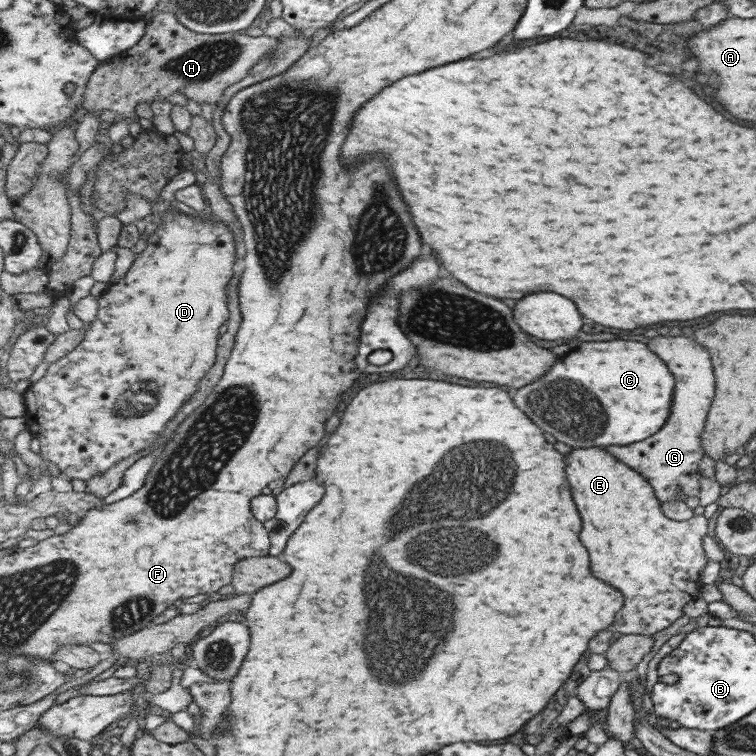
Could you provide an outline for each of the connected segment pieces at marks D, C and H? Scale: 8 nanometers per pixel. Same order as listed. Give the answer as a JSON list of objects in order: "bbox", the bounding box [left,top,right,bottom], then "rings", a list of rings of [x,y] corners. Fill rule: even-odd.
[{"bbox":[23,207,239,482],"rings":[[[174,207],[168,209],[161,217],[158,228],[148,238],[148,244],[145,250],[139,253],[125,276],[115,284],[110,284],[108,288],[99,295],[99,312],[97,319],[89,324],[89,332],[85,340],[72,350],[67,356],[51,364],[46,374],[37,382],[31,384],[29,389],[23,394],[25,397],[25,408],[27,409],[28,430],[33,436],[40,440],[40,455],[45,461],[51,461],[59,471],[69,478],[81,479],[87,482],[90,478],[107,473],[118,462],[124,458],[146,449],[160,437],[160,434],[166,429],[167,424],[183,408],[191,394],[197,392],[199,384],[191,384],[201,380],[211,366],[216,363],[218,355],[219,339],[221,338],[221,326],[230,320],[229,294],[227,286],[232,281],[237,267],[237,254],[239,248],[235,244],[235,235],[225,224],[219,224],[213,220],[211,212],[199,214],[199,218],[194,218],[175,210]]]},{"bbox":[516,342,673,448],"rings":[[[583,342],[534,383],[516,389],[516,405],[552,439],[571,448],[628,445],[657,432],[669,414],[673,376],[641,342]]]},{"bbox":[84,8,280,120],"rings":[[[168,8],[160,12],[155,18],[147,22],[145,36],[141,38],[139,44],[133,48],[109,58],[107,62],[102,62],[97,70],[92,74],[91,84],[88,85],[85,96],[84,109],[92,112],[97,110],[112,110],[120,118],[125,120],[136,120],[135,106],[139,102],[155,102],[155,100],[165,100],[173,94],[180,92],[187,99],[195,102],[206,102],[215,106],[224,95],[225,89],[232,84],[243,80],[255,66],[258,60],[271,52],[280,40],[265,35],[248,36],[245,33],[225,33],[225,34],[203,34],[187,28],[178,18],[176,13]]]}]

